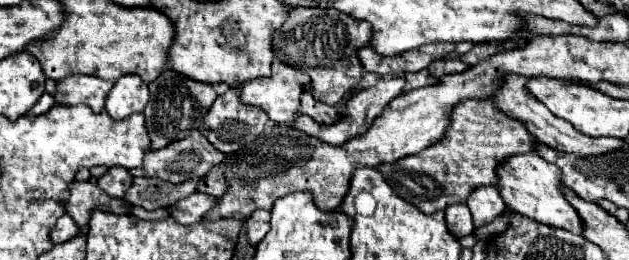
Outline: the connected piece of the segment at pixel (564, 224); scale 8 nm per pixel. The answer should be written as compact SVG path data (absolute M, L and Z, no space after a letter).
M531 152L529 156L513 156L513 160L505 160L499 176L501 184L497 184L497 190L501 192L501 198L505 200L509 210L515 210L521 216L529 216L553 228L561 228L573 234L583 234L583 220L561 190L563 188L561 170L555 164L549 164L539 154Z

